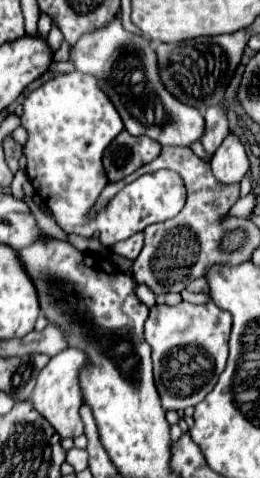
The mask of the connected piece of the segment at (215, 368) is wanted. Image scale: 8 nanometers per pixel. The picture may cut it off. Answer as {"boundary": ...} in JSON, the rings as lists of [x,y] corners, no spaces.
{"boundary":[[[212,300],[198,306],[190,302],[180,302],[178,306],[156,304],[150,310],[144,336],[152,348],[154,380],[166,410],[184,410],[188,406],[196,406],[214,388],[226,366],[230,326],[230,314],[216,308]]]}

